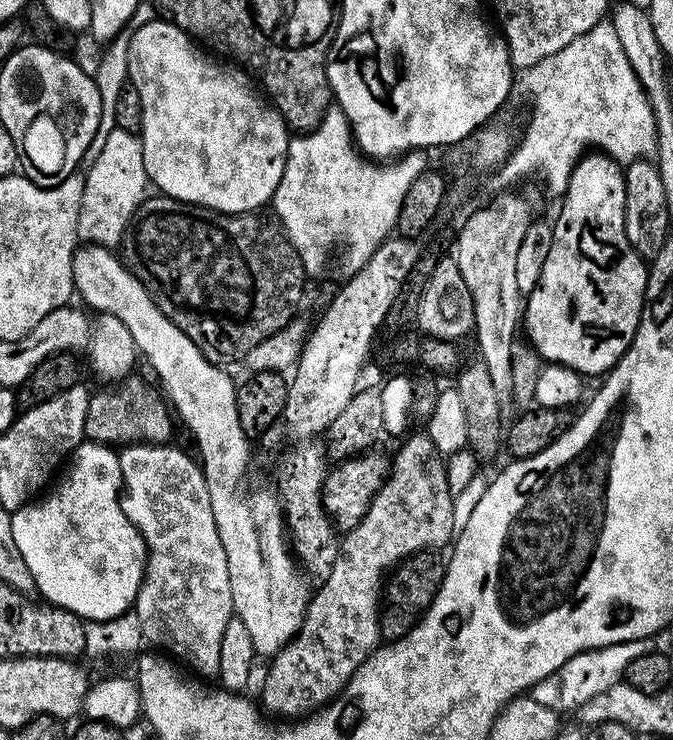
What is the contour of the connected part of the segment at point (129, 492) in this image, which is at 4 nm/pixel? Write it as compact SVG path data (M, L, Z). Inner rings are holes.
M129 444L118 452L124 513L142 534L148 551L134 611L138 626L142 626L144 640L152 643L149 645L153 649L175 658L181 665L189 664L194 671L201 672L196 673L201 677L215 677L218 658L222 658L222 634L226 634L226 626L234 619L230 570L226 566L226 550L222 550L222 542L218 538L204 469L182 449L172 447L168 444Z

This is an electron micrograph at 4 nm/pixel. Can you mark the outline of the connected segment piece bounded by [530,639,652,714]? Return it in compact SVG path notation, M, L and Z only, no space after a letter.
M649 639L635 640L634 642L618 643L614 646L596 648L586 652L580 652L574 658L561 666L559 671L552 676L536 683L530 689L532 700L539 702L548 709L553 709L558 714L564 711L575 711L582 703L588 702L590 698L600 694L603 690L608 690L624 677L626 666L634 660L652 650Z

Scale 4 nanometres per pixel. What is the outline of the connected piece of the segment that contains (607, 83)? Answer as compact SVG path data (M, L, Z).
M610 22L595 24L574 38L570 46L562 46L562 50L550 54L550 58L542 58L542 62L523 69L518 76L518 92L532 99L532 117L528 120L524 141L521 144L519 141L518 147L511 153L510 165L520 176L540 171L557 194L568 191L568 179L576 161L589 150L599 150L621 166L627 166L634 160L655 157L656 123L652 107Z

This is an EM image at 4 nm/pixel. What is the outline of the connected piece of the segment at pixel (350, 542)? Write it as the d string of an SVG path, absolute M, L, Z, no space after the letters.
M427 434L411 436L403 441L405 444L397 450L396 457L391 457L386 482L378 490L374 502L370 502L366 518L362 518L362 522L358 522L354 530L343 533L334 570L330 570L330 578L326 578L326 582L313 591L295 640L291 640L278 655L271 657L269 664L272 665L264 676L264 689L260 692L261 701L259 700L265 713L273 712L276 715L273 717L276 718L303 718L335 700L350 677L356 673L358 666L362 666L362 662L366 662L366 658L381 643L380 587L384 584L388 568L395 569L399 560L407 561L424 549L443 549L443 544L447 545L453 539L454 488L448 485L448 472L444 469L445 457L435 448Z

